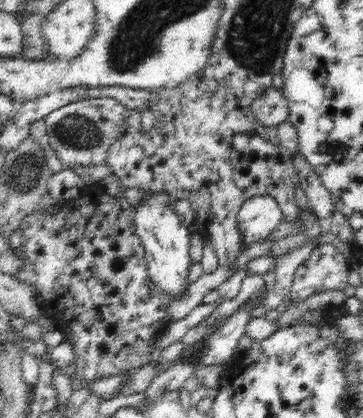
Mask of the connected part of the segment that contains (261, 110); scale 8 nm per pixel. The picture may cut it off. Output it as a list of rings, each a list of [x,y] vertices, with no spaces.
[[[274,87],[253,99],[250,107],[251,115],[266,127],[276,129],[289,118],[289,102],[283,92]]]

